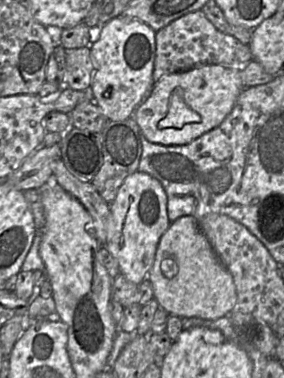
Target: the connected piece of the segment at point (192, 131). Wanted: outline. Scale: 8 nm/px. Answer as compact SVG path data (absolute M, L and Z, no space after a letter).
M237 64L202 65L163 76L134 111L141 134L161 145L186 145L219 126L233 109L244 86Z

